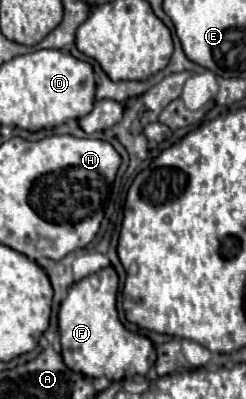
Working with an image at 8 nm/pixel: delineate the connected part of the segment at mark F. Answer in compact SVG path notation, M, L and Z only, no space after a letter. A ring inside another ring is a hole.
M107 266L95 274L85 276L83 280L75 282L67 292L67 298L61 302L61 308L59 308L59 336L61 336L61 346L63 346L61 354L63 354L63 362L73 372L85 374L89 378L105 376L107 380L121 380L121 378L127 378L133 374L145 376L147 370L153 366L153 362L155 362L153 342L147 336L127 330L117 316L117 304L115 304L117 288L119 288L119 276L113 266Z

